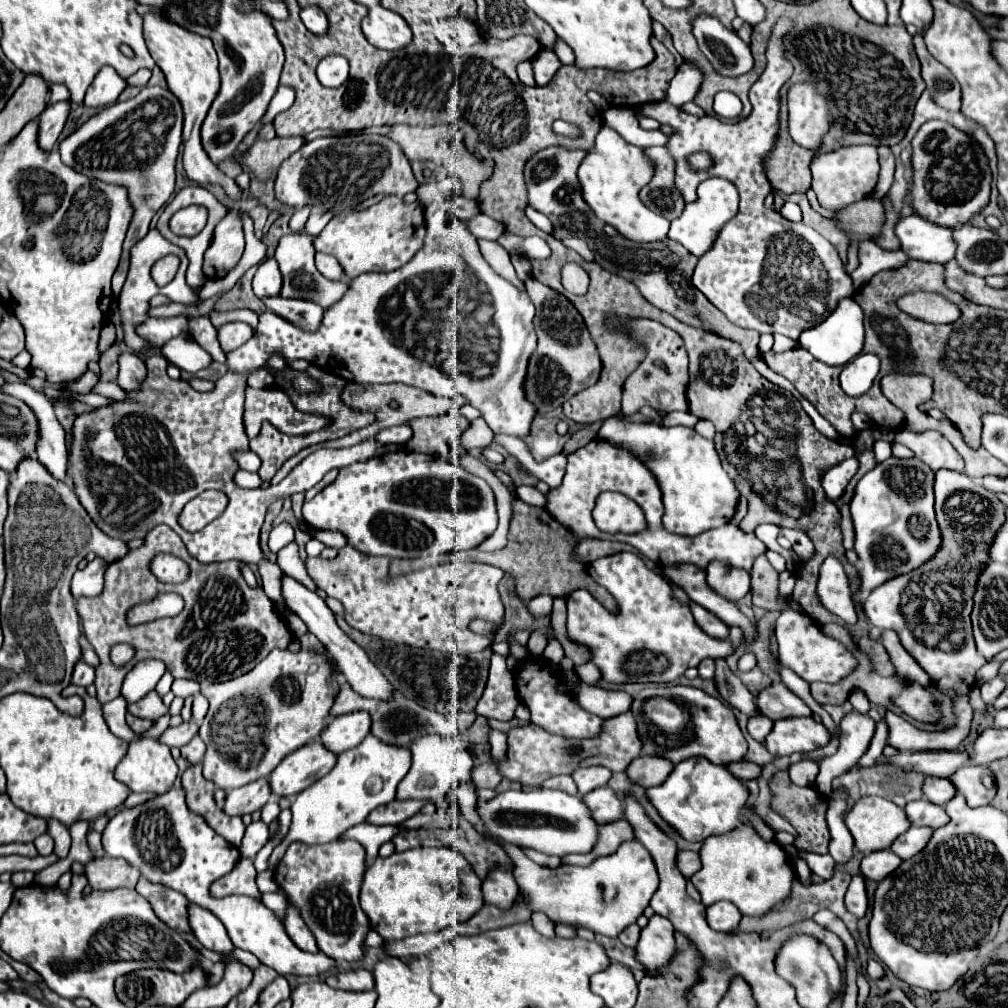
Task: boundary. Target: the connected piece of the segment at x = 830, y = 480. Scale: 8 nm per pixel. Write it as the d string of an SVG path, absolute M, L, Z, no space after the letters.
M850 457L850 459L846 459L846 461L842 461L842 463L834 465L834 467L830 467L822 475L822 487L824 487L826 495L828 495L828 499L836 501L844 493L848 481L854 477L856 471L858 471L856 457Z

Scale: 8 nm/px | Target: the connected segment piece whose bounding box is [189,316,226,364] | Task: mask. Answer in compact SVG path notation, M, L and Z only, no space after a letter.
M203 316L189 321L189 332L193 339L212 356L214 361L225 364L226 356L219 346L217 333L210 319Z

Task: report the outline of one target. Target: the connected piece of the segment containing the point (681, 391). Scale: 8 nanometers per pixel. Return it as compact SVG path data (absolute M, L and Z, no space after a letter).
M632 319L628 323L630 337L634 337L648 349L648 361L630 374L623 386L621 413L634 415L640 407L648 405L664 411L686 411L686 387L688 387L688 355L680 335L659 322L650 319Z

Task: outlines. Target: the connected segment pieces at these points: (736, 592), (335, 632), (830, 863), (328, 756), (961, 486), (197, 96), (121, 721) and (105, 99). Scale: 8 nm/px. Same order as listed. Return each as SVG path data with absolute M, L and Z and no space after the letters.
M712 561L706 571L710 587L730 601L738 601L750 591L750 573L744 569L734 569L724 561Z
M282 575L280 583L282 583L284 603L288 605L290 611L294 611L308 625L310 633L314 633L320 639L320 643L326 647L326 651L336 659L336 663L338 663L340 671L344 673L348 685L362 697L370 697L370 699L378 699L378 701L390 701L394 695L394 687L388 683L388 679L384 679L384 675L378 671L378 667L374 667L374 663L368 659L368 655L364 655L364 649L360 645L352 643L352 639L348 635L344 635L344 631L340 631L340 627L336 627L334 613L328 609L324 599L320 599L314 591L306 589L300 581L296 581L290 575Z
M798 851L798 857L802 857L810 865L812 873L820 875L824 881L828 881L832 877L834 869L836 869L836 861L828 853L826 855L816 855L816 853L802 853L802 851Z
M310 741L304 747L296 749L292 755L276 767L270 775L270 787L272 793L280 797L294 797L312 783L316 783L320 777L332 771L336 765L336 753L326 749L322 741Z
M950 469L936 471L934 493L936 521L940 525L942 537L940 549L918 569L888 579L880 587L876 587L864 603L864 611L872 625L898 631L904 649L932 677L932 683L936 687L954 689L958 693L958 697L954 699L958 725L950 731L928 733L916 729L906 719L888 711L888 745L892 745L898 751L956 749L970 731L974 711L968 703L968 691L976 683L976 671L986 663L986 659L978 655L974 645L970 611L974 605L978 577L988 565L988 549L998 529L1006 521L1004 503L998 501L992 491L974 483L966 473Z
M160 11L144 15L144 37L148 39L148 49L150 49L152 59L166 75L168 89L180 99L182 109L184 109L184 131L182 131L184 157L182 159L184 159L184 169L186 169L188 177L192 181L196 181L198 185L220 183L232 200L241 201L243 190L233 179L226 177L222 171L218 171L216 165L210 163L208 155L204 153L204 149L200 145L200 125L220 89L218 59L216 59L212 41L206 37L200 37L200 35L192 35L190 31L176 27L176 23L168 23L168 19L164 19L164 15L160 15Z
M116 697L114 701L104 705L104 719L108 723L108 727L124 741L132 741L136 739L136 735L132 733L132 729L126 723L127 702L124 697Z
M104 67L92 87L88 87L86 91L86 99L84 99L84 105L86 107L108 107L112 103L116 103L118 95L124 91L126 87L126 81L120 79L120 75L116 75L116 71L112 71L112 67Z

